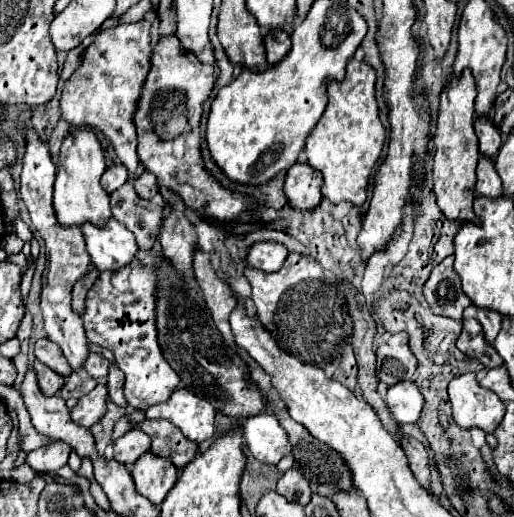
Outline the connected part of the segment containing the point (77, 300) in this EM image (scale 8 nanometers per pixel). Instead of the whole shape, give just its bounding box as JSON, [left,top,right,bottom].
[72,267,100,315]

